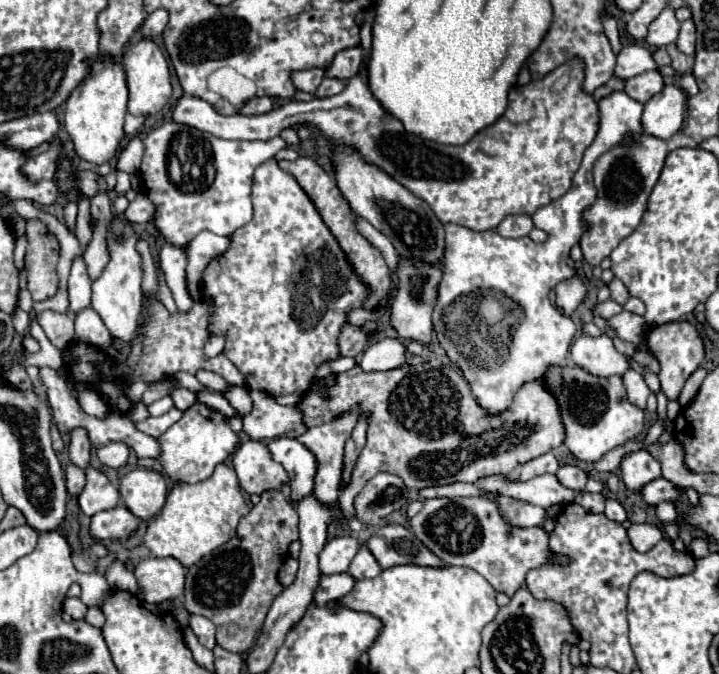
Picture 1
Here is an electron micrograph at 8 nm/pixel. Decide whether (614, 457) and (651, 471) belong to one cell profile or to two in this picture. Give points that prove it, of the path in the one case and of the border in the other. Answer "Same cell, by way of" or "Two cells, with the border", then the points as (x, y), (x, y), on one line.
Two cells, with the border (618, 473), (619, 466), (623, 456), (629, 454), (629, 452), (634, 452), (635, 450), (643, 449)

